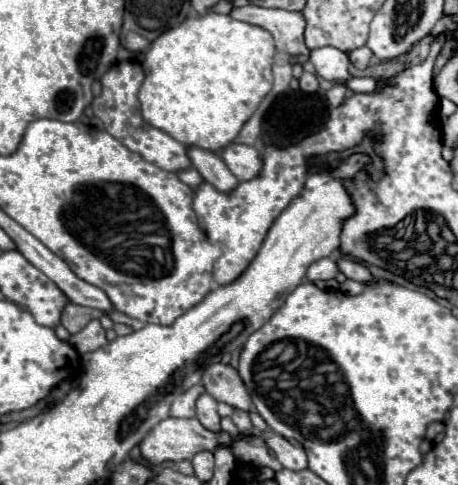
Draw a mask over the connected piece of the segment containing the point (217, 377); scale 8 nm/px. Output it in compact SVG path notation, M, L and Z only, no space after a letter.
M225 363L209 365L203 371L203 387L217 401L223 401L243 411L251 409L251 399L249 399L249 393L245 391L245 385L239 373Z

